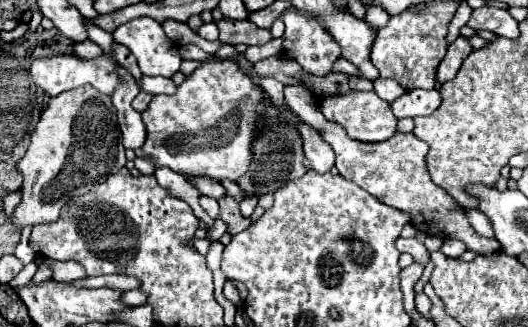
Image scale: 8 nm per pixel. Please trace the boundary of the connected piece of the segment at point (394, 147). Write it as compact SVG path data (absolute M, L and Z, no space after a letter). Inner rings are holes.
M304 85L284 87L284 101L304 123L308 123L316 131L320 131L322 139L326 143L330 143L330 147L336 153L336 167L340 169L340 175L344 175L348 181L356 183L358 187L362 185L362 189L368 191L370 195L374 195L380 203L410 213L412 215L412 225L418 231L424 231L424 233L430 233L430 235L448 233L448 235L464 241L466 247L470 251L478 253L478 255L488 255L488 253L494 253L494 251L500 249L500 243L496 243L494 239L480 237L470 227L470 223L468 223L464 211L460 209L460 205L444 189L438 189L432 183L432 179L426 171L428 145L424 141L416 139L412 133L396 133L394 137L390 137L382 143L352 141L350 137L346 137L344 129L340 125L330 123L322 117L320 109L316 105L316 99L312 97L312 93ZM362 169L364 169L364 173L362 173Z

